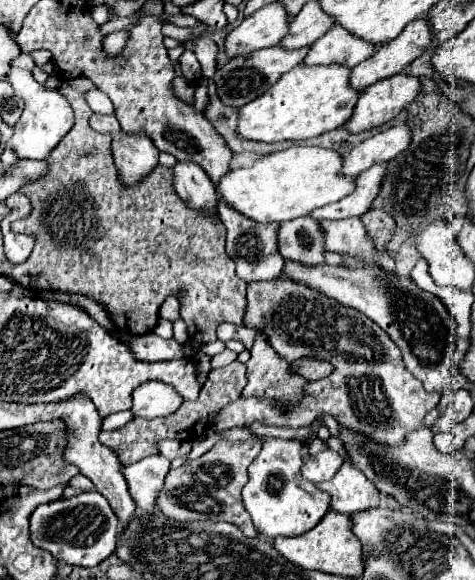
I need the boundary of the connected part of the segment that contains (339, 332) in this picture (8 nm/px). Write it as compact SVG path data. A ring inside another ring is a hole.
M288 279L250 283L244 323L264 331L272 347L288 359L290 367L292 361L302 355L316 355L332 361L334 373L328 379L308 383L304 401L288 415L284 415L280 407L256 397L238 399L212 419L210 425L214 425L216 431L256 421L300 429L310 425L320 413L328 413L344 429L354 429L382 445L400 445L408 433L424 427L426 413L438 407L442 399L438 393L426 393L422 383L408 373L400 349L390 341L386 331L356 309L344 307L306 285Z

